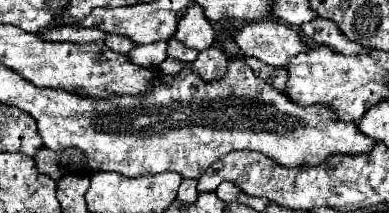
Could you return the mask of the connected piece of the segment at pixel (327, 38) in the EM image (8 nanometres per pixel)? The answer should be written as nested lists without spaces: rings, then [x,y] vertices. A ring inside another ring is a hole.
[[[323,17],[313,19],[311,23],[303,25],[301,29],[303,29],[303,35],[305,35],[305,37],[313,39],[313,41],[319,43],[319,45],[327,45],[327,47],[331,47],[333,51],[343,53],[343,55],[363,55],[363,53],[373,51],[371,47],[363,47],[363,45],[359,45],[359,43],[349,41],[349,39],[339,31],[339,27],[337,27],[335,23],[327,21],[327,19],[323,19]]]

